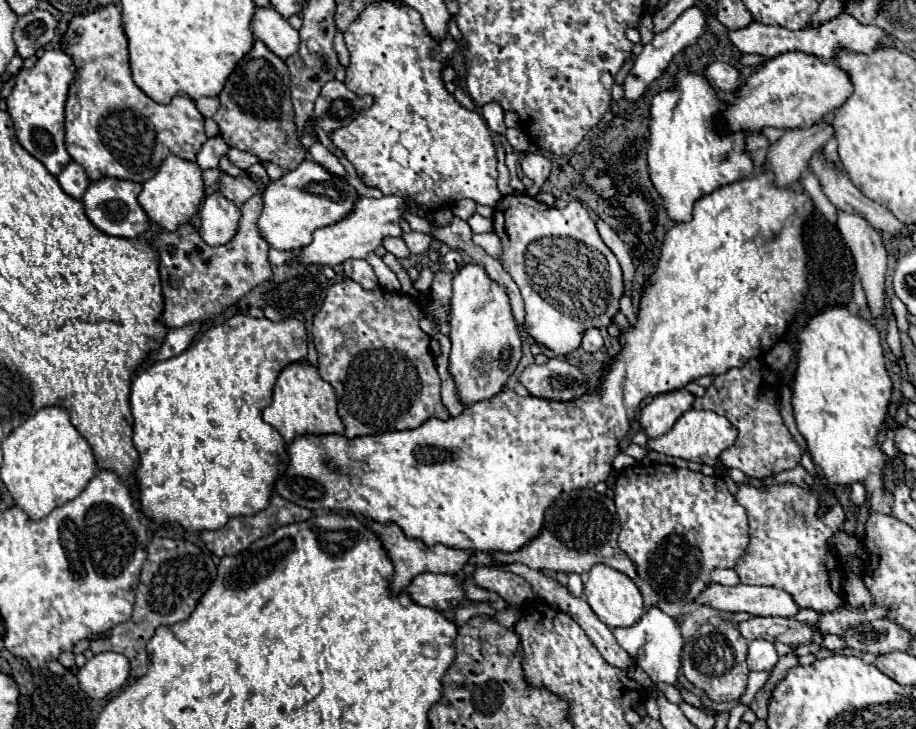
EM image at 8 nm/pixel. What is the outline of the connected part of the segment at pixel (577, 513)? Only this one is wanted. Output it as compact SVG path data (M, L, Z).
M580 489L562 493L556 501L552 501L552 505L546 509L542 531L528 545L514 553L488 551L488 555L500 565L524 563L530 569L552 569L564 573L588 573L592 565L604 563L626 573L630 579L636 579L634 563L618 547L618 533L620 521L616 517L614 499L606 493L598 493L596 489Z

